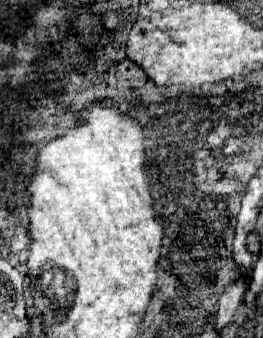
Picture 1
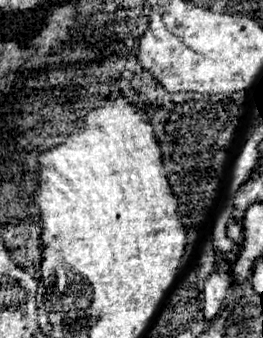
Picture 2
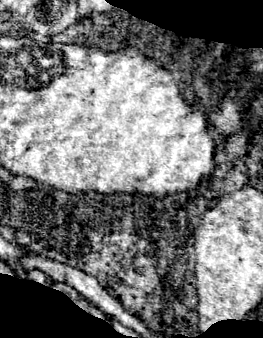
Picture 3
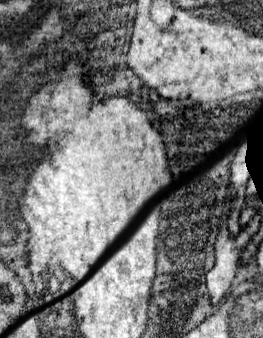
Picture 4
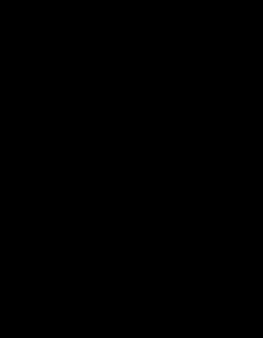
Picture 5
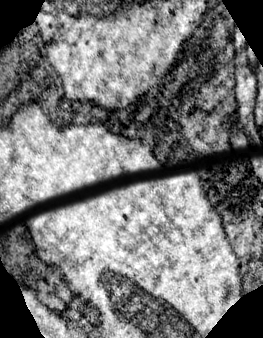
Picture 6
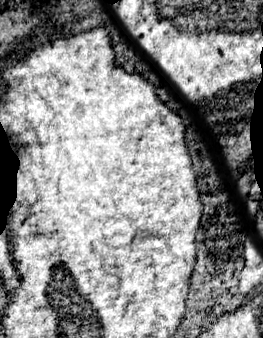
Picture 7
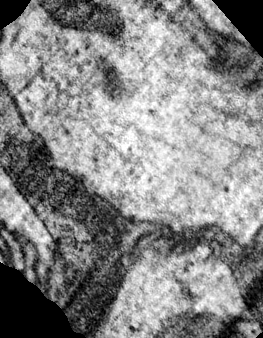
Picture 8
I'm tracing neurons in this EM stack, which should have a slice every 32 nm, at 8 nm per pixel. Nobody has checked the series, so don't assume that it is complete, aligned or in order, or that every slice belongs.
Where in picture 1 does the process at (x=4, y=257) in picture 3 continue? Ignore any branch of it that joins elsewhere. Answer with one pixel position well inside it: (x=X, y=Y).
(x=229, y=303)

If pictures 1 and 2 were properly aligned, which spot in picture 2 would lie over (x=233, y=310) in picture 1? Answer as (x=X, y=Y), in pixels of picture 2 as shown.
(x=218, y=304)

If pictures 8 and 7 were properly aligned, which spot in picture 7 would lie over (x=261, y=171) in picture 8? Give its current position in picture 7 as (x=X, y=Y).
(x=48, y=73)

